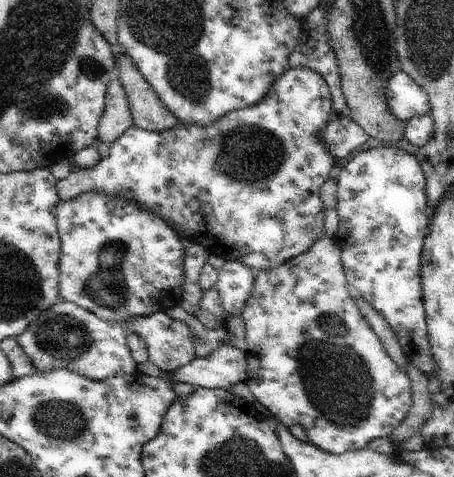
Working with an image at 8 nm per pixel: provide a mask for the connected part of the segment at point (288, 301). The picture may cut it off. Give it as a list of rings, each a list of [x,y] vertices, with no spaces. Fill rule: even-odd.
[[[326,235],[320,240],[316,240],[309,248],[308,252],[298,254],[296,258],[291,258],[288,262],[259,272],[254,280],[252,292],[248,296],[246,306],[242,310],[242,320],[245,322],[245,338],[247,348],[245,355],[247,358],[247,377],[245,380],[250,392],[256,400],[268,410],[273,417],[279,420],[284,426],[290,428],[294,424],[302,426],[306,431],[306,440],[314,446],[334,454],[342,454],[346,451],[355,451],[367,446],[370,440],[378,437],[389,437],[404,422],[404,418],[410,408],[412,408],[412,389],[410,388],[410,377],[406,372],[400,370],[400,366],[391,356],[388,356],[384,345],[378,340],[376,333],[368,326],[364,316],[360,314],[360,309],[354,304],[354,298],[348,290],[348,280],[344,274],[342,266],[342,253],[333,237]]]

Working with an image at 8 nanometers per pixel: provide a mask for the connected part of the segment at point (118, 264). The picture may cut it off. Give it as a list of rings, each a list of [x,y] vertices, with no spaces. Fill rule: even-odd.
[[[86,192],[73,200],[61,201],[55,210],[57,228],[62,242],[59,260],[59,296],[61,300],[67,300],[77,304],[107,321],[128,322],[140,316],[152,316],[157,312],[166,313],[170,308],[180,305],[184,286],[184,256],[186,256],[187,242],[172,226],[168,226],[166,220],[162,220],[158,214],[148,212],[148,208],[142,208],[136,200],[128,200],[126,192],[118,192],[116,196],[108,196],[108,192]]]

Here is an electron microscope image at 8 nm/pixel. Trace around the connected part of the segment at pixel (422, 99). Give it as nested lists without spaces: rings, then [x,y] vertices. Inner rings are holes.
[[[398,71],[386,84],[388,110],[401,121],[430,112],[426,91],[404,71]]]

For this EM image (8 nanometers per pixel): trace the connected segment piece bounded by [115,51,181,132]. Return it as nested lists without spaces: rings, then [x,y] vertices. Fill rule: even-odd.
[[[115,51],[118,58],[117,77],[130,100],[134,126],[144,130],[166,132],[181,123],[154,92],[136,64],[124,52]]]

